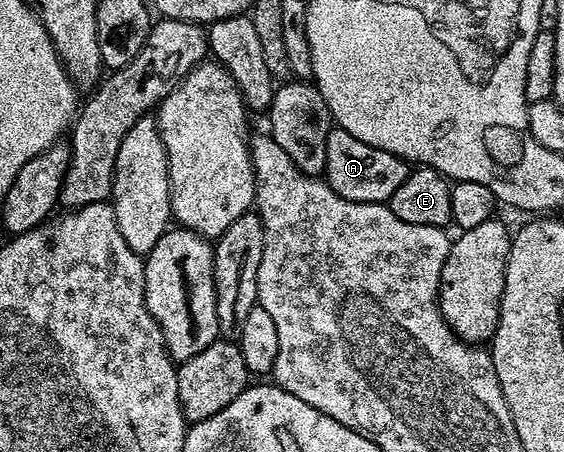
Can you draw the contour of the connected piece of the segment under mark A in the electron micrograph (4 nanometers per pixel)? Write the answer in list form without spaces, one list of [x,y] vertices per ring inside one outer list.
[[[331,126],[326,146],[326,169],[324,178],[341,199],[357,203],[389,204],[392,193],[404,185],[412,167],[406,160],[388,153],[384,149],[376,149],[372,145],[364,145],[364,141],[356,141],[352,133],[343,127]]]

